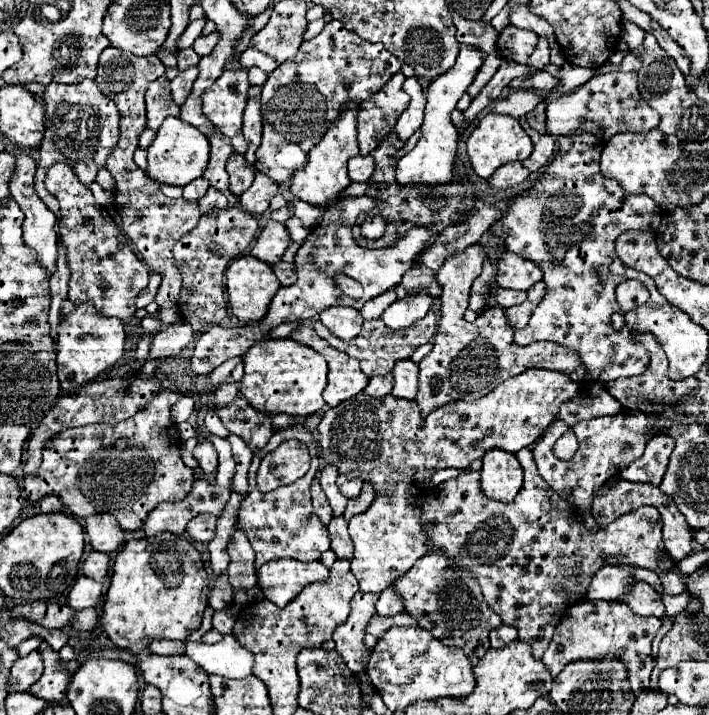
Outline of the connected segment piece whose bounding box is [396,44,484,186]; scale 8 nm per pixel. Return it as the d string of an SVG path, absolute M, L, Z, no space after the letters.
M460 46L460 54L456 58L456 64L446 70L442 76L432 80L428 88L428 102L424 110L424 124L422 124L422 136L414 150L410 150L406 156L398 160L396 168L396 180L402 186L424 186L424 184L448 184L452 180L452 164L458 148L458 130L450 122L450 114L456 108L456 102L462 98L466 88L472 84L478 68L482 66L482 52L474 46Z

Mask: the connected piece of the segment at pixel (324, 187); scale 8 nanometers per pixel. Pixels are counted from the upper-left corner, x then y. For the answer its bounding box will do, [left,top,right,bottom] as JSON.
[290,102,360,206]

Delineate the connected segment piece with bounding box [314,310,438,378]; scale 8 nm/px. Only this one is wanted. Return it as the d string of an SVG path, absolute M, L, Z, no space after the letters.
M430 310L422 320L418 320L414 326L410 326L408 330L402 330L402 332L392 332L392 330L388 330L388 326L384 326L382 320L370 320L370 322L364 322L364 324L362 324L362 332L360 332L356 338L352 338L352 342L340 342L340 338L336 338L336 336L334 336L328 328L324 328L318 320L314 322L314 330L316 330L316 334L320 334L320 338L324 338L330 346L336 346L338 350L346 352L348 356L358 358L358 360L360 360L360 370L362 370L368 378L372 378L372 376L382 376L382 374L392 372L392 368L394 368L394 364L396 364L398 360L410 358L412 352L414 352L418 346L430 342L430 340L434 338L436 330L438 330L438 316L436 316L434 310Z

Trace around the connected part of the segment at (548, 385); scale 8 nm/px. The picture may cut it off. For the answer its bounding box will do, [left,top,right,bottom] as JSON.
[318,370,578,592]

